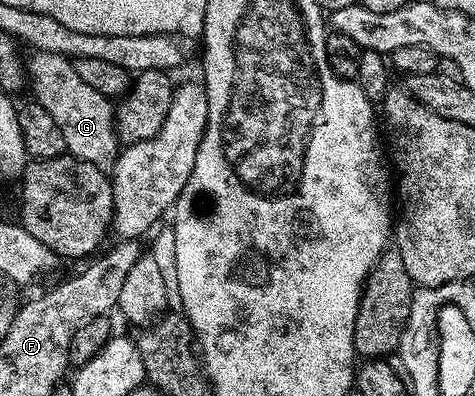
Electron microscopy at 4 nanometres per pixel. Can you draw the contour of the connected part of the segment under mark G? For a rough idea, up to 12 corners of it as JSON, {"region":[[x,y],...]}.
{"region":[[29,52],[32,99],[55,118],[66,153],[112,165],[115,108],[73,60]]}

